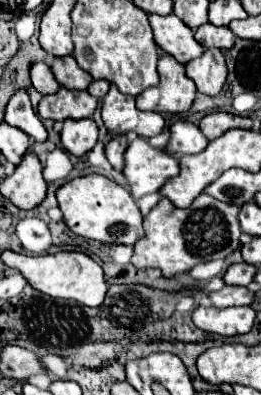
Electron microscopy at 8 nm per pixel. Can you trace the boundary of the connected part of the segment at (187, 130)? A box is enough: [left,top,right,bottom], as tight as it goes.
[165,121,209,153]

